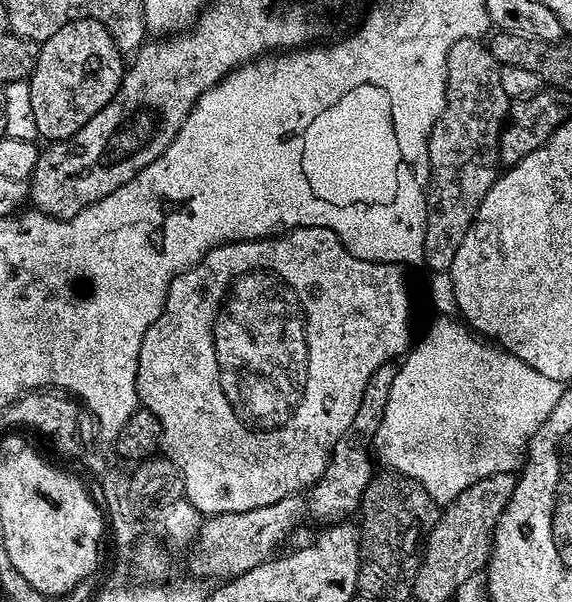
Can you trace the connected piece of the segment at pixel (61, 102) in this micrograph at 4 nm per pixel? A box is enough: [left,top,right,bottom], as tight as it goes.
[28,18,126,142]

